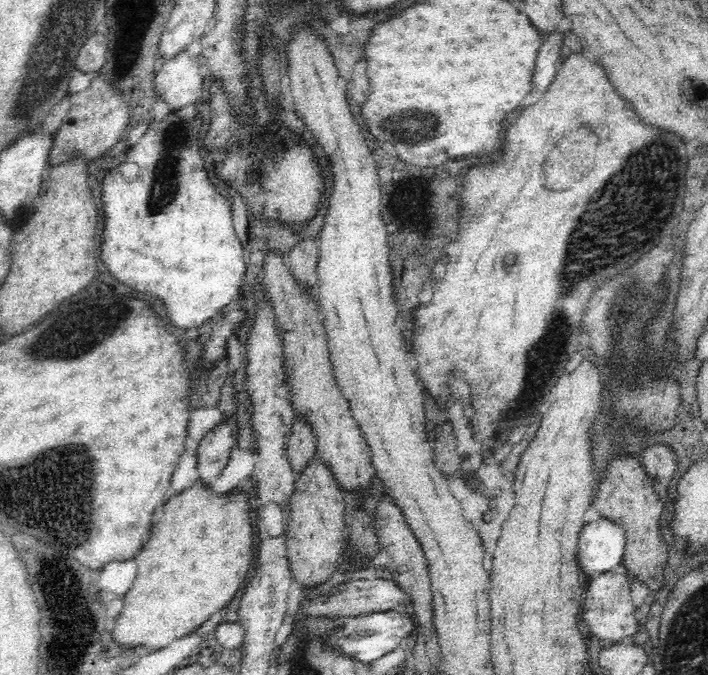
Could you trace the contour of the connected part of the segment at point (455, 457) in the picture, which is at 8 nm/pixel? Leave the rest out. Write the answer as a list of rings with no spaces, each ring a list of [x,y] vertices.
[[[442,420],[434,428],[434,440],[430,441],[432,445],[432,459],[434,467],[440,475],[446,478],[452,478],[456,474],[462,476],[462,464],[468,458],[468,454],[458,453],[458,438],[454,424],[448,420]]]

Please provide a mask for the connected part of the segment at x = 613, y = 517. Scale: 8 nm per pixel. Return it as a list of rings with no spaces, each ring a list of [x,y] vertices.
[[[660,443],[650,447],[645,450],[643,454],[643,461],[638,463],[636,459],[630,457],[624,457],[620,455],[616,457],[608,466],[605,477],[602,479],[599,489],[593,493],[593,506],[602,514],[602,517],[608,519],[610,522],[618,525],[625,532],[625,537],[628,546],[626,547],[626,552],[624,553],[624,558],[622,560],[624,568],[630,572],[632,578],[636,578],[634,582],[640,582],[648,588],[648,592],[664,592],[664,576],[666,573],[666,564],[668,564],[668,558],[670,554],[668,553],[668,545],[662,539],[662,526],[660,526],[660,518],[662,518],[662,510],[664,510],[664,503],[668,500],[668,490],[670,490],[670,484],[674,480],[677,471],[676,455]]]

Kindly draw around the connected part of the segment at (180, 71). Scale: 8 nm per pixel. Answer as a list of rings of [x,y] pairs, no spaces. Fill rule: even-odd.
[[[185,51],[174,54],[158,62],[158,70],[154,72],[154,92],[170,110],[190,110],[192,104],[202,96],[203,76],[200,75],[197,58],[192,58]]]

